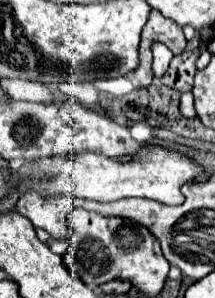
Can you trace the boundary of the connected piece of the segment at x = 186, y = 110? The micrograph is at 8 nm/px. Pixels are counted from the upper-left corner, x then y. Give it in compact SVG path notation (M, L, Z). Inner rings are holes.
M191 92L182 94L182 98L180 98L180 112L182 112L182 116L186 116L186 118L194 118L194 116L196 116L194 98Z

